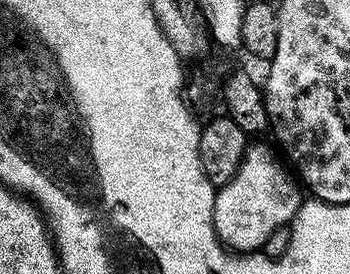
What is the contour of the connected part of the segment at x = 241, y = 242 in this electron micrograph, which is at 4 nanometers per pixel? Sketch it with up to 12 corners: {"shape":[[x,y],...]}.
{"shape":[[249,144],[216,189],[212,222],[237,253],[263,250],[302,204],[269,145]]}

